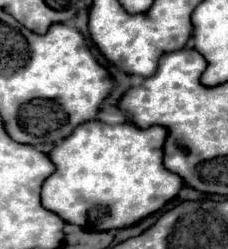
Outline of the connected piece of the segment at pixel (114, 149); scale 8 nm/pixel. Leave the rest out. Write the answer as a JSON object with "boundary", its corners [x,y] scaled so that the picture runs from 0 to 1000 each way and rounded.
{"boundary":[[[382,486],[346,502],[320,542],[276,558],[215,614],[250,679],[189,735],[189,831],[250,855],[294,896],[408,928],[575,912],[689,855],[811,751],[785,703],[715,671],[715,574],[732,542],[741,518],[706,502],[645,518],[592,494],[478,502]]]}

